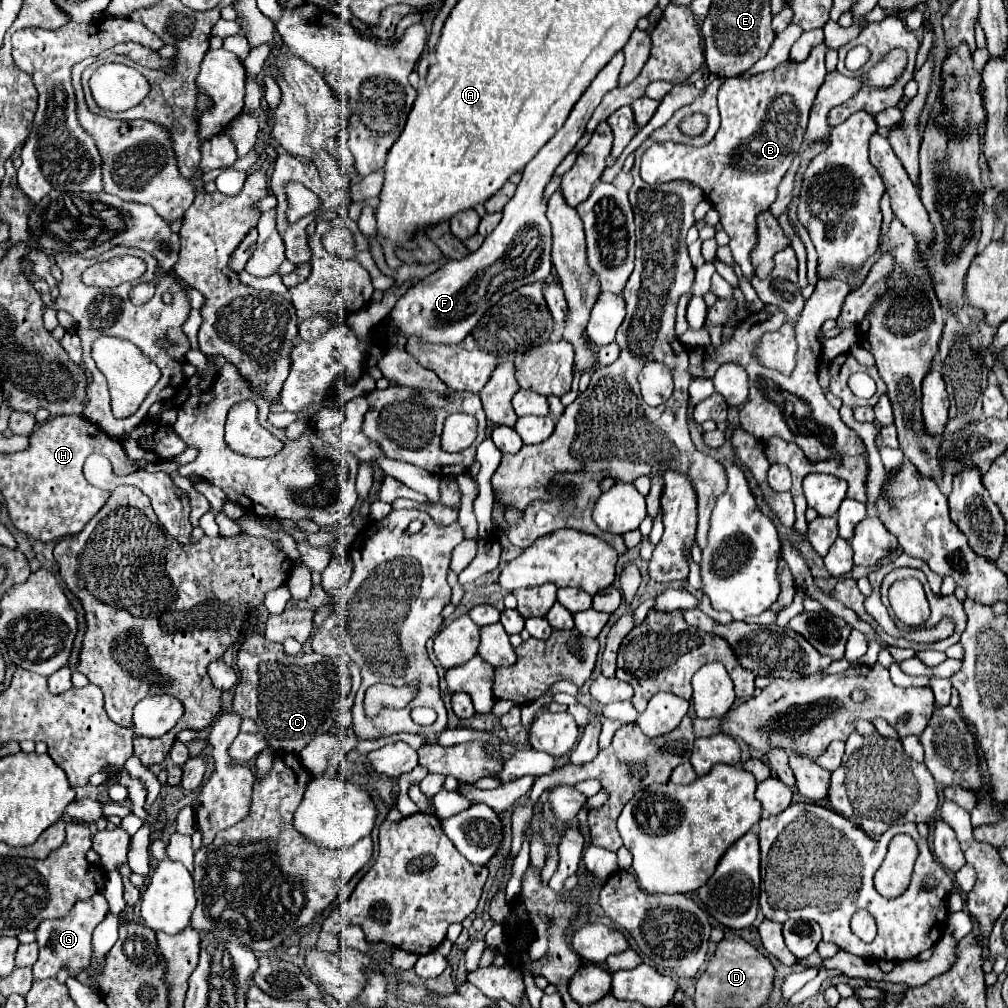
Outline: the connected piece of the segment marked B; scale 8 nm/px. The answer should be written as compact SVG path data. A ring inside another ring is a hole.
M822 43L814 47L810 57L802 63L786 61L750 79L726 79L718 93L722 123L716 137L706 147L664 141L654 143L642 155L640 175L646 183L660 185L686 179L702 187L706 199L720 213L720 223L730 235L734 259L748 279L755 273L750 251L756 247L756 215L770 209L776 201L776 187L800 149L810 107L826 77L824 55L826 45Z

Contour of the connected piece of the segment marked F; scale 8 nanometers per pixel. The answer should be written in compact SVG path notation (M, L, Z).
M618 51L610 63L596 75L586 93L574 105L570 117L560 131L538 151L538 155L524 169L524 177L516 187L514 197L504 207L500 225L484 239L482 247L464 259L452 259L436 273L414 285L404 297L398 299L392 309L392 333L402 331L406 337L418 335L430 343L460 343L478 319L488 311L502 295L516 287L544 281L552 269L552 231L546 217L544 189L554 175L554 169L574 149L578 139L586 131L586 123L602 97L618 83L620 69L624 65L624 53Z

